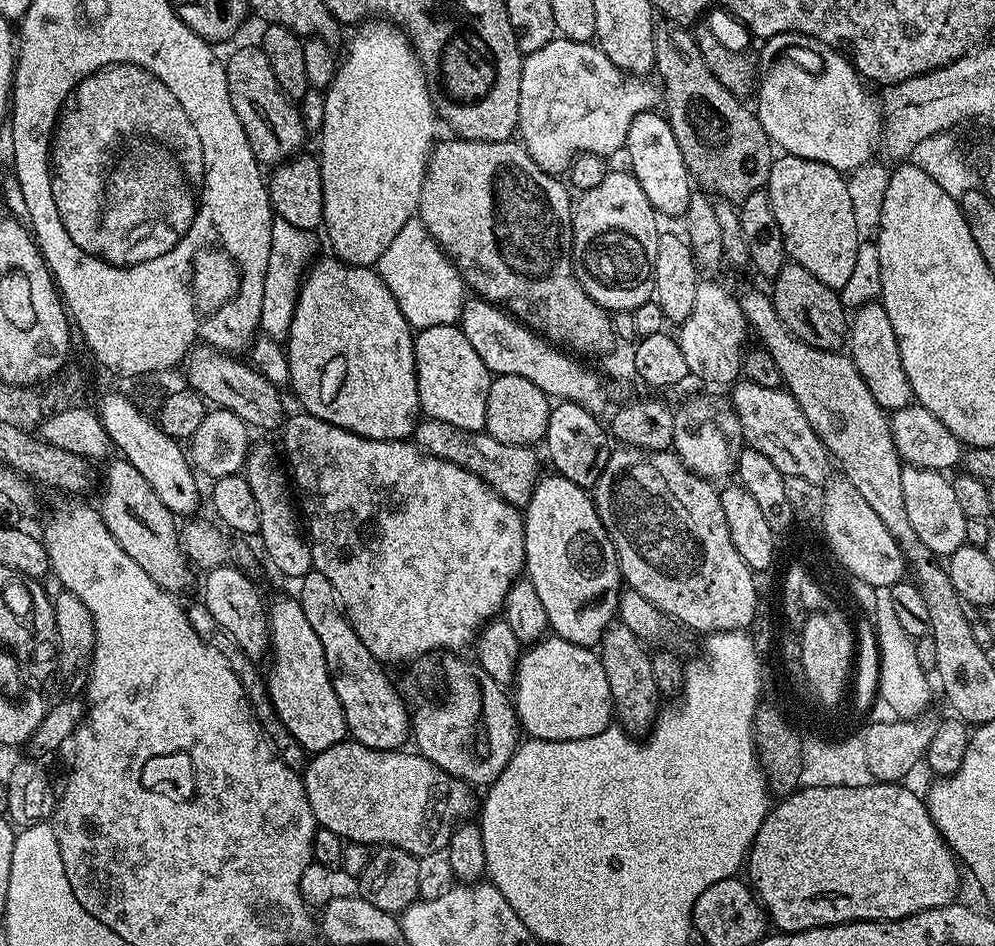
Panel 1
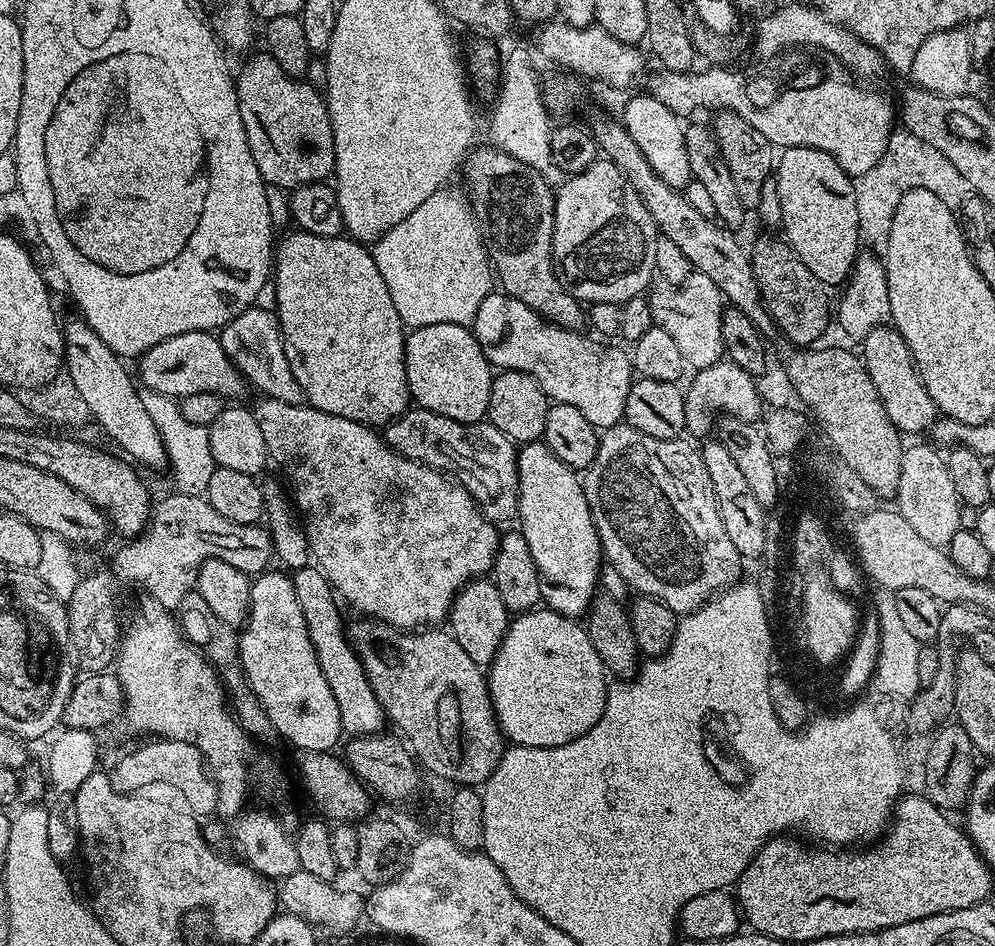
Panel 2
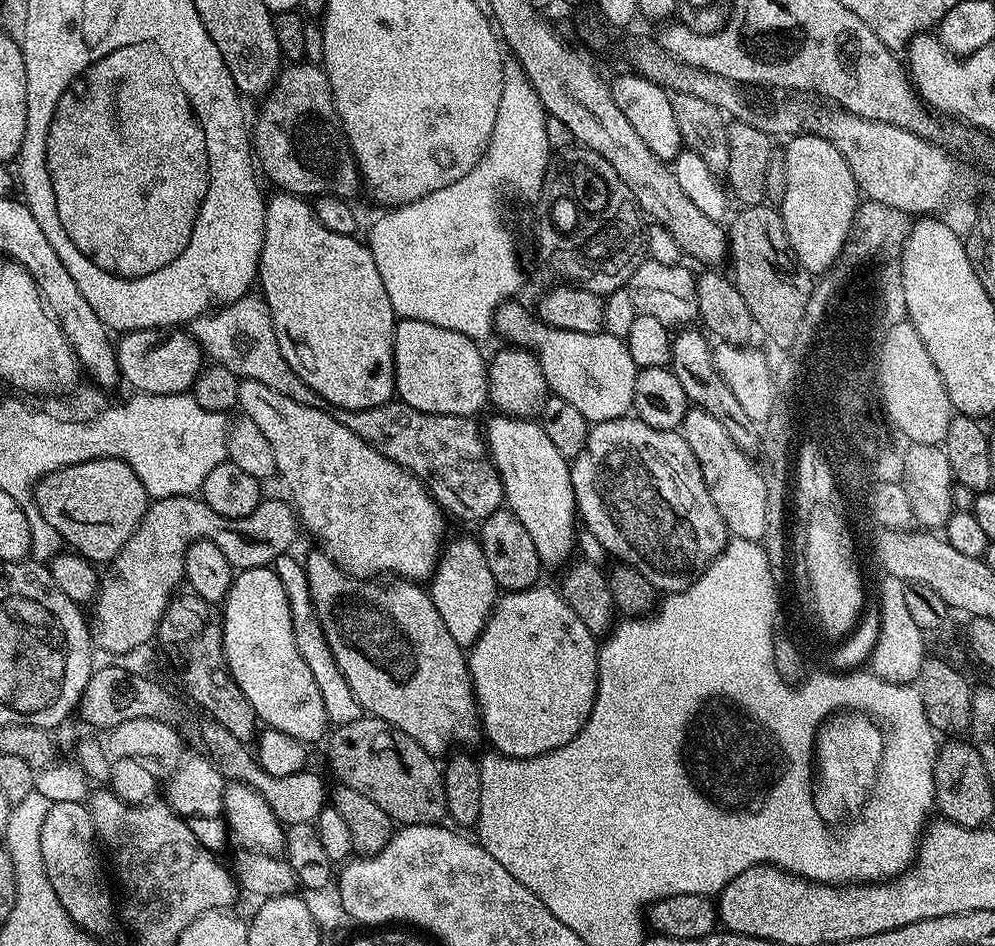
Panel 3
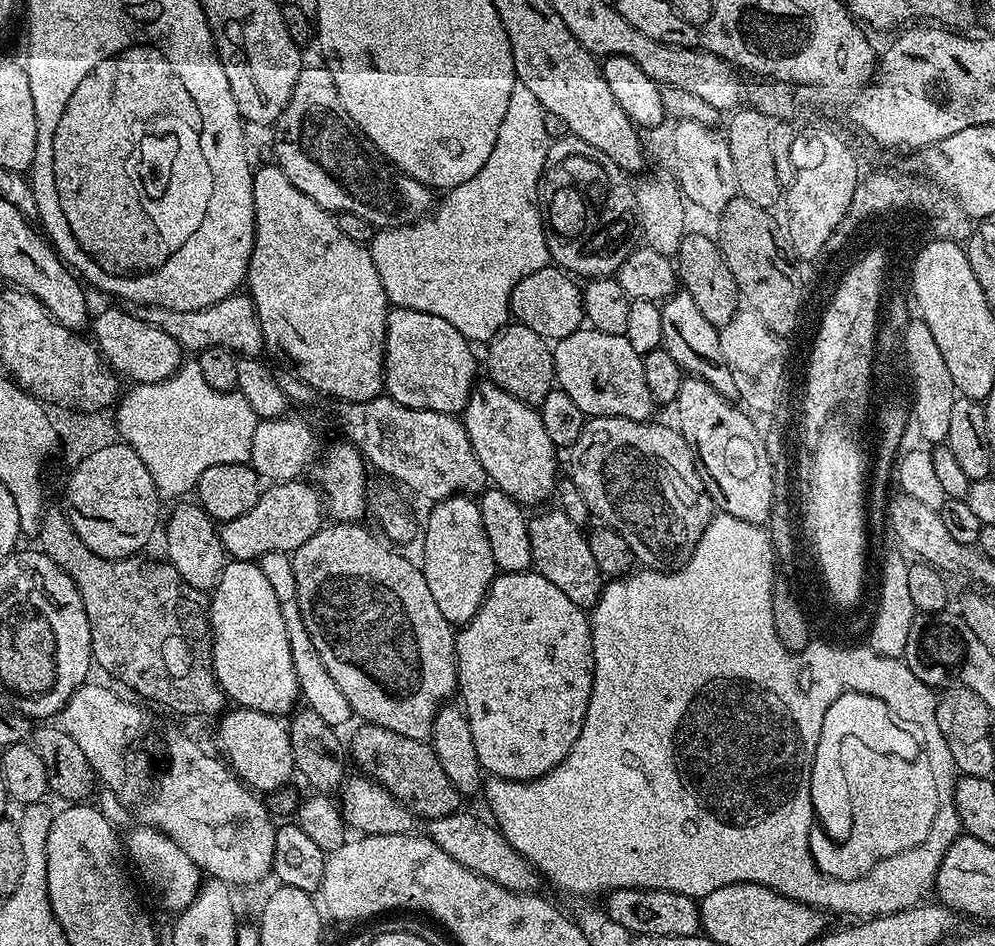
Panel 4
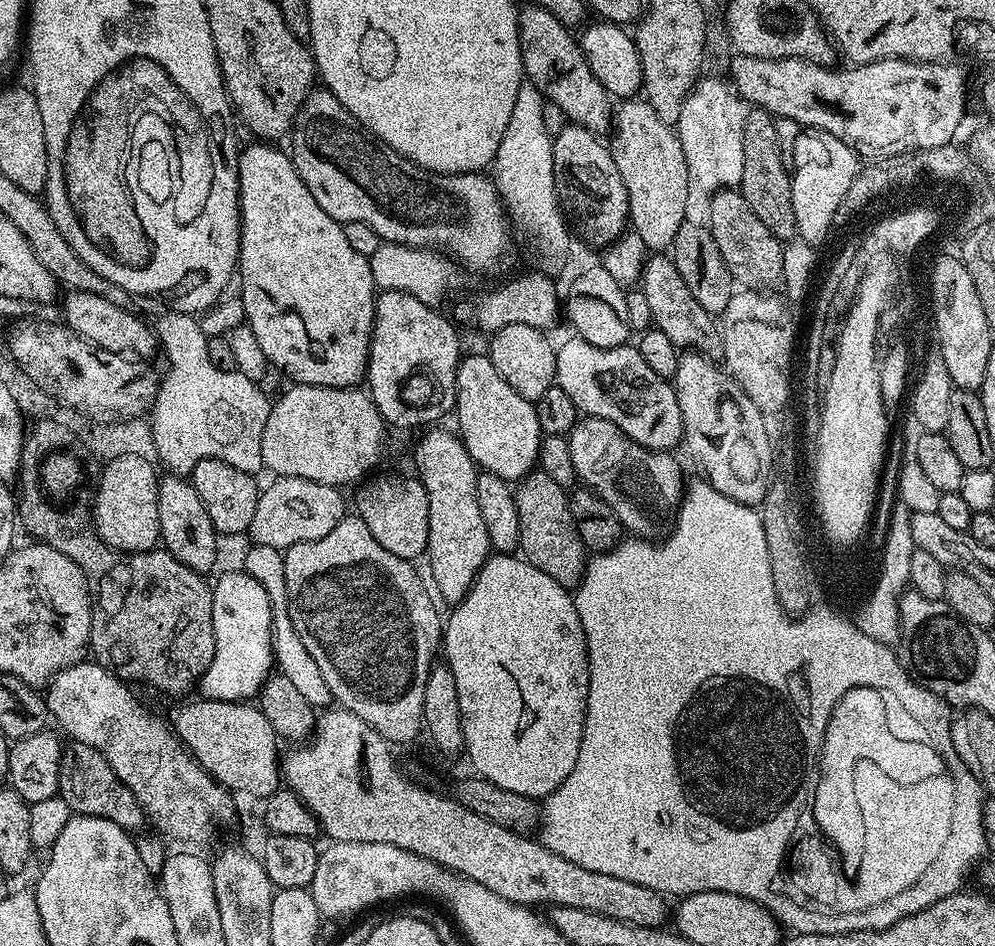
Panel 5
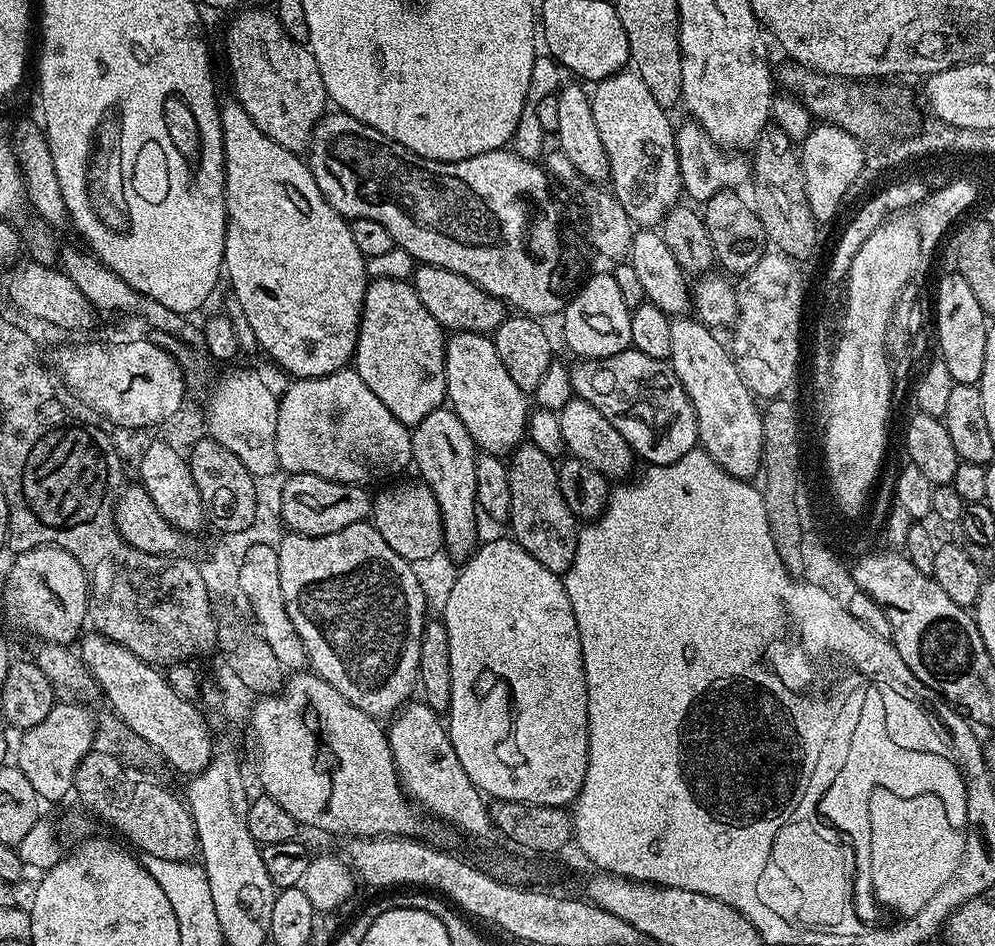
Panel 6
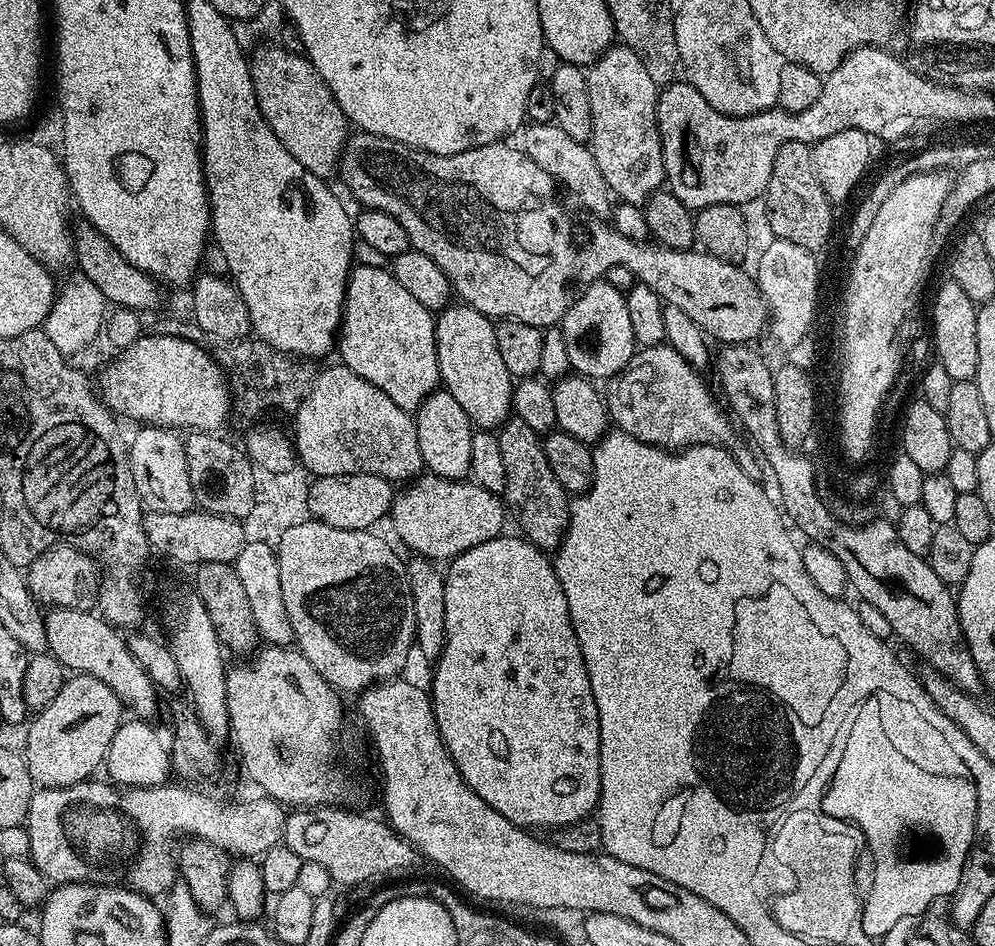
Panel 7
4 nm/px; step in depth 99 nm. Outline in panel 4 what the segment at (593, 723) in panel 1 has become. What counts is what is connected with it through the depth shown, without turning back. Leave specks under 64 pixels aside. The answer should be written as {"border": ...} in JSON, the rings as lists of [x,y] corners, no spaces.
{"border":[[[538,571],[500,572],[488,588],[488,593],[478,610],[478,614],[474,614],[472,621],[463,625],[455,633],[455,638],[458,700],[470,722],[470,734],[474,734],[474,750],[478,750],[478,762],[481,769],[492,778],[536,780],[554,766],[558,766],[558,762],[562,762],[562,758],[566,758],[566,754],[570,754],[574,742],[578,742],[578,734],[582,734],[582,722],[586,718],[586,710],[594,682],[592,626],[585,609],[574,606],[574,602],[570,602],[570,598],[566,598],[566,594],[562,594],[562,590],[558,590],[558,586],[554,586],[554,582],[542,578],[542,574]]]}

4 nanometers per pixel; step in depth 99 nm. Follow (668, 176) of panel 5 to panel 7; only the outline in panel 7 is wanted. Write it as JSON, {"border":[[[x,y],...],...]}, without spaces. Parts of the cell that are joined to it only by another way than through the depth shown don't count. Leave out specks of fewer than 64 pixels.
{"border":[[[623,46],[607,48],[586,75],[594,162],[598,162],[598,170],[602,170],[602,178],[606,178],[617,201],[643,205],[665,183],[662,142],[656,125],[658,85],[650,78],[646,66],[642,66],[642,58],[632,48]]]}

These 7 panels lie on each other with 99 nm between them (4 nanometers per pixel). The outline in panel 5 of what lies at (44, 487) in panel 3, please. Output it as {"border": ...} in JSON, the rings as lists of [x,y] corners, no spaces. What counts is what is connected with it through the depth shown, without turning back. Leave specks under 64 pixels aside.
{"border":[[[140,454],[117,460],[108,469],[104,488],[97,504],[97,523],[103,533],[100,540],[120,547],[132,548],[135,552],[147,552],[157,547],[160,540],[158,518],[158,494],[160,480],[156,476],[157,465]]]}

